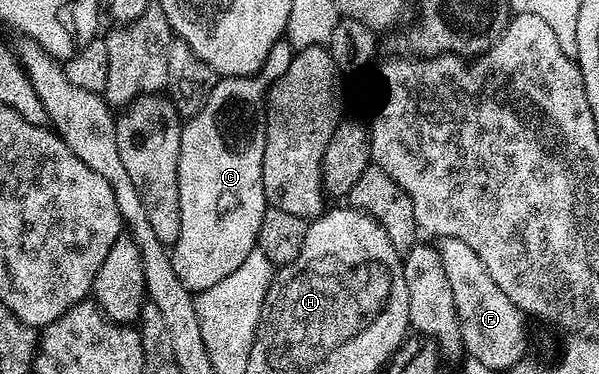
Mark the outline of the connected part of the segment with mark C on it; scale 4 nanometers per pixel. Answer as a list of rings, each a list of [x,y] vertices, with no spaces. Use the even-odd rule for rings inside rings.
[[[281,40],[276,42],[274,48],[270,48],[268,59],[264,61],[264,67],[260,69],[259,76],[251,78],[221,77],[217,81],[216,87],[210,92],[206,104],[202,104],[199,112],[193,118],[187,119],[183,123],[180,132],[180,159],[178,160],[178,204],[182,212],[182,232],[178,232],[178,240],[176,245],[171,247],[170,253],[172,263],[174,264],[174,272],[178,272],[178,280],[182,280],[182,284],[186,284],[186,288],[190,291],[199,292],[206,288],[214,288],[214,284],[218,284],[218,280],[226,280],[226,276],[230,276],[230,272],[234,272],[234,268],[238,268],[242,264],[242,260],[246,260],[246,256],[250,256],[250,252],[257,249],[256,237],[258,236],[258,228],[262,228],[262,216],[266,209],[264,189],[262,188],[266,95],[270,89],[270,84],[275,82],[277,78],[280,78],[282,72],[286,72],[286,68],[290,68],[290,60],[293,53],[292,45],[288,41]]]

